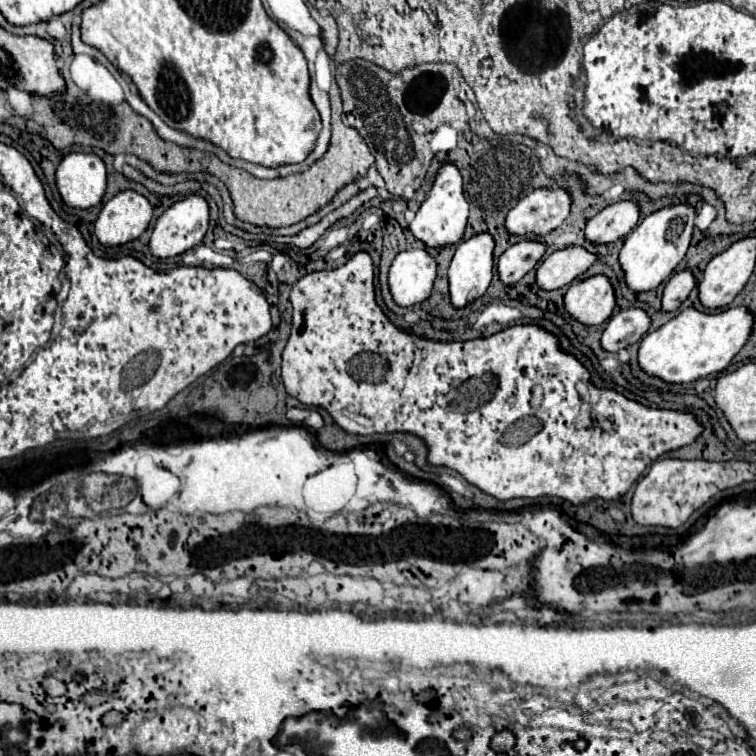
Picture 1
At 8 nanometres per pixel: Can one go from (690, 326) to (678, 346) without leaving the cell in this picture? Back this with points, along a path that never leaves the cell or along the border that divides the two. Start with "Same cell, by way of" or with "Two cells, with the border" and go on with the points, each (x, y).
Same cell, by way of (687, 337)

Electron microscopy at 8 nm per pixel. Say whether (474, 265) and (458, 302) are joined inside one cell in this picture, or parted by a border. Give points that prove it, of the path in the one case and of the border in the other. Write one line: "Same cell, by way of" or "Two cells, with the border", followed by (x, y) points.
Same cell, by way of (468, 284)

